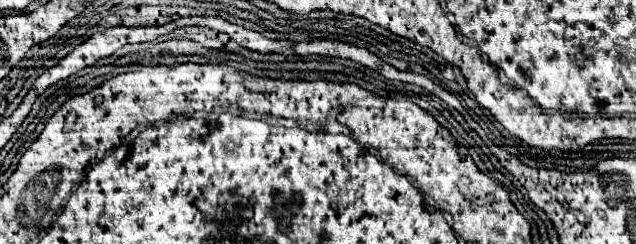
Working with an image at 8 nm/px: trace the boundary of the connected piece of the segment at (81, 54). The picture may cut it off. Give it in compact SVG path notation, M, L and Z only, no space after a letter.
M173 21L171 23L165 23L165 25L159 25L159 27L121 27L121 25L117 25L117 27L111 27L111 29L107 29L107 31L101 31L101 33L95 33L95 35L91 35L85 43L81 43L77 45L72 52L70 52L66 57L62 58L58 65L46 70L41 76L39 76L33 83L33 85L45 85L45 89L37 95L37 98L50 86L57 84L59 81L67 79L69 75L73 75L73 73L78 73L81 69L92 66L95 61L99 61L99 59L103 59L103 57L107 57L107 55L111 55L111 53L115 53L117 49L121 49L123 45L127 45L127 43L143 43L143 41L155 41L157 37L161 37L161 35L165 35L165 33L169 33L169 31L173 31Z

